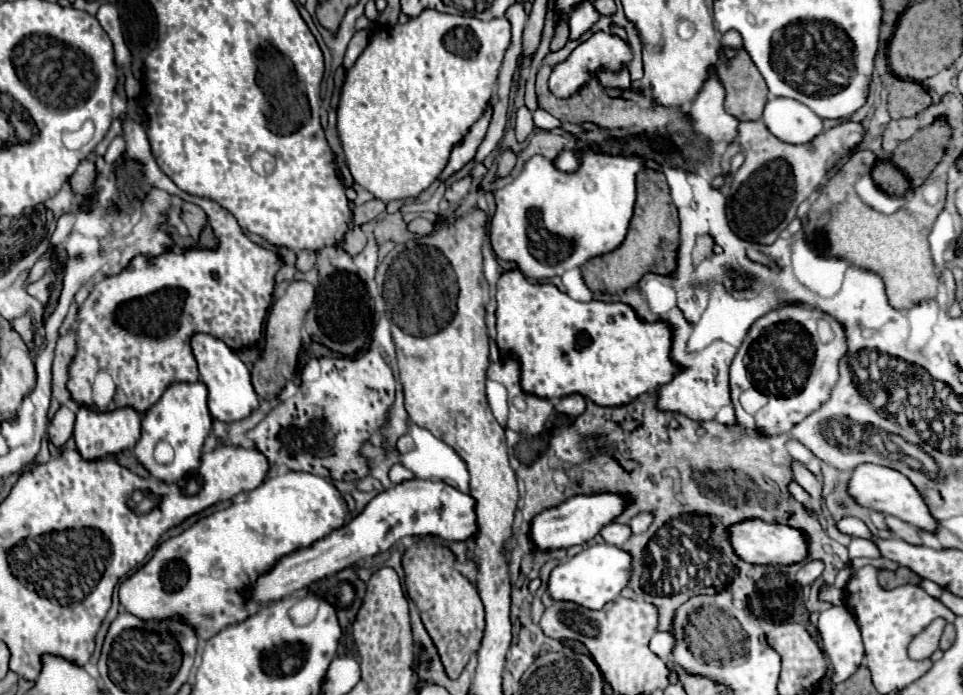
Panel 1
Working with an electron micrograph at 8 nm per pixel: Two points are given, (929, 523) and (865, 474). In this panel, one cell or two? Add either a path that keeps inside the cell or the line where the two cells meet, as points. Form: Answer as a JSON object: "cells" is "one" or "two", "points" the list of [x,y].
{"cells":"one","points":[[895,492]]}

